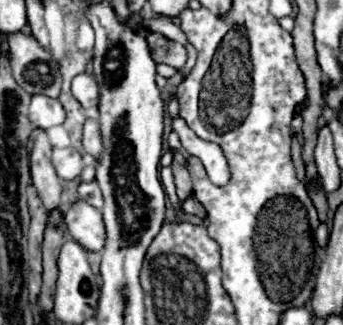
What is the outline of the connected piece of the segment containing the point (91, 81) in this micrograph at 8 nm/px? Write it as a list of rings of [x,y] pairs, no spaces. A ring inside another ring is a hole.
[[[87,72],[77,74],[73,78],[71,90],[73,90],[73,96],[81,102],[81,106],[85,110],[97,108],[97,104],[99,104],[99,86],[97,86],[97,82],[91,74],[87,74]]]

